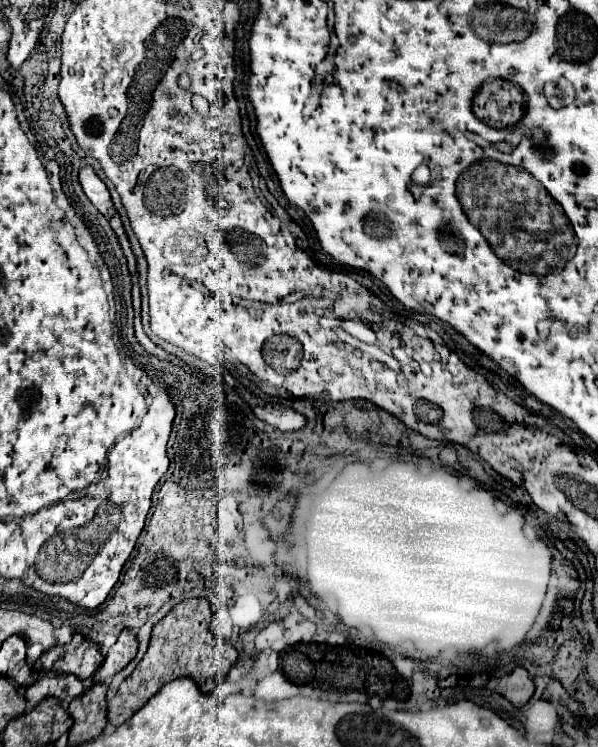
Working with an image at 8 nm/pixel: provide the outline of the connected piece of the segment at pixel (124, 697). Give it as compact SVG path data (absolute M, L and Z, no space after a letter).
M189 598L177 604L173 612L169 612L161 622L153 626L147 654L137 664L133 674L119 686L115 698L107 704L109 720L115 728L127 722L151 696L161 690L163 684L175 678L191 678L205 694L211 694L223 682L223 678L227 678L229 668L237 660L237 650L229 642L223 642L213 636L209 630L209 622L209 602L203 598Z

